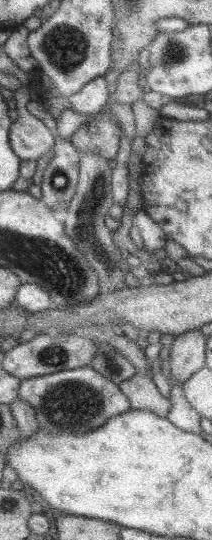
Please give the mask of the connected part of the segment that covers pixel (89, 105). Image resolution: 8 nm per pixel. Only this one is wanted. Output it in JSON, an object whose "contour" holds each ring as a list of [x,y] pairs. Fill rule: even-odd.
{"contour":[[[105,75],[88,81],[81,91],[68,97],[72,111],[81,115],[95,115],[107,106],[110,93],[107,89]]]}

